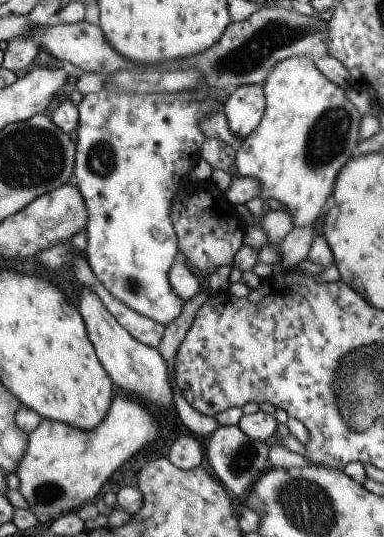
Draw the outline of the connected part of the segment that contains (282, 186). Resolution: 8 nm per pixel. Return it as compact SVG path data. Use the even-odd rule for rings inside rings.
M293 56L276 63L263 87L267 99L265 117L236 152L238 175L256 177L262 183L259 197L277 199L285 205L294 219L294 227L313 226L329 195L335 191L334 183L340 171L353 157L362 114L347 99L343 87L327 79L308 56Z

